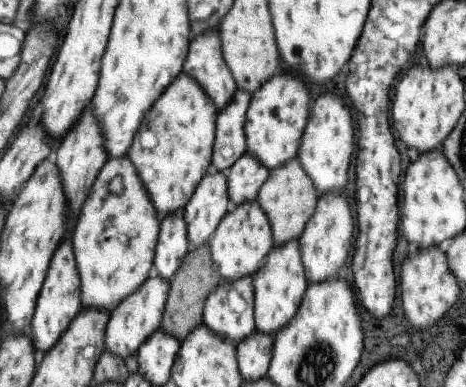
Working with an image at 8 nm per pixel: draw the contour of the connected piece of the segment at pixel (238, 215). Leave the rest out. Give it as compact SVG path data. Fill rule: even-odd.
M256 200L231 206L208 239L210 257L222 281L252 276L263 264L264 256L272 246L273 239L268 218Z

